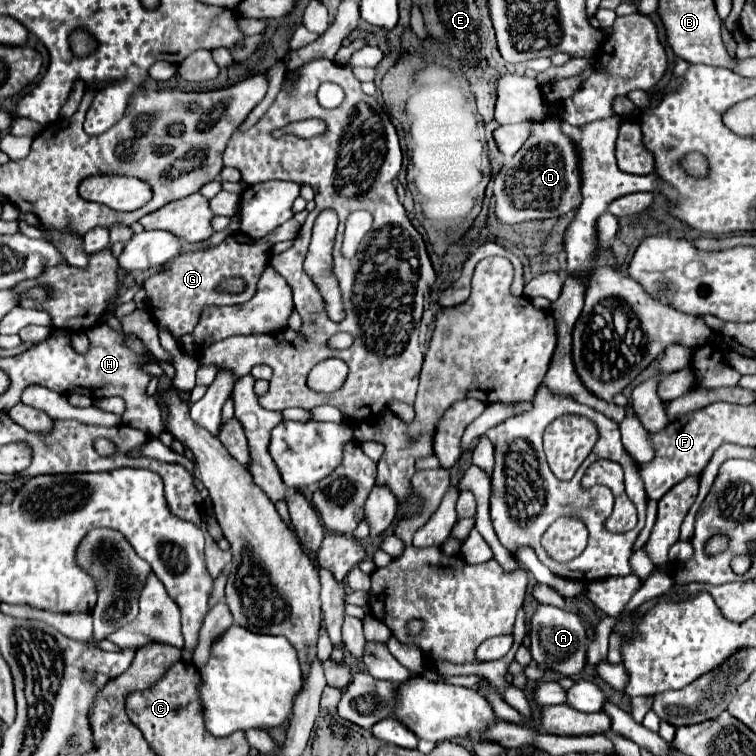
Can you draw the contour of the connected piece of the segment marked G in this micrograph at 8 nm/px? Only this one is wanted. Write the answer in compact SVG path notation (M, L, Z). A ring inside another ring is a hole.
M290 218L288 222L284 222L282 226L278 226L276 230L272 230L270 234L266 234L260 240L252 240L252 238L246 238L246 234L242 234L242 232L234 232L216 246L196 250L196 252L178 254L176 258L172 258L166 264L166 270L144 280L144 290L146 290L146 296L150 298L150 306L152 306L152 312L156 316L156 324L160 328L168 328L174 334L174 338L180 340L180 336L194 330L194 326L200 320L202 308L206 308L210 304L222 306L222 304L248 302L256 294L256 284L258 284L258 278L262 276L266 264L268 264L272 246L276 242L296 238L298 230L300 230L300 224L294 218ZM228 276L244 278L246 290L242 294L216 292L216 286Z

